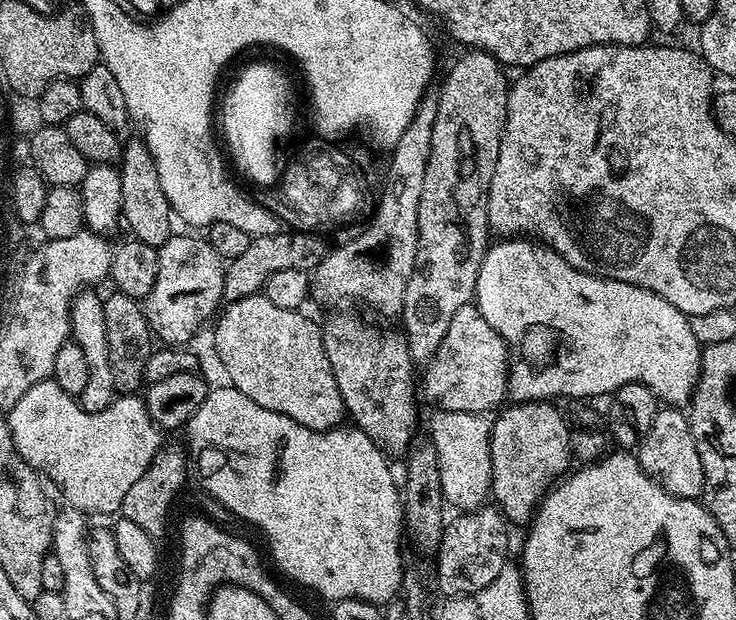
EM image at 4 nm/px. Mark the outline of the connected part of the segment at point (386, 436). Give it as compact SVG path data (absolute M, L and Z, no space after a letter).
M336 316L322 331L326 358L330 358L330 370L334 370L334 382L338 382L351 423L369 436L381 453L403 457L417 439L416 396L418 400L418 384L412 381L414 365L403 331L379 332L352 316Z

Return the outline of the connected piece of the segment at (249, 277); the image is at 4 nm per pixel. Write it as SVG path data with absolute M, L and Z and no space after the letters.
M276 230L269 231L267 236L258 236L252 239L250 246L246 249L246 254L242 254L242 258L231 261L227 265L224 274L224 300L231 302L233 300L241 300L247 296L257 295L263 289L267 280L272 274L276 274L280 270L294 270L315 269L316 265L320 263L320 257L325 255L326 248L319 244L317 237L312 234L305 234L292 230L280 230L284 232L276 232Z

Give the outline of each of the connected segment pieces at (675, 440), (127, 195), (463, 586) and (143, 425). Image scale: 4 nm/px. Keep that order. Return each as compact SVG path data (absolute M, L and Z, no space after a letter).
M657 407L650 422L650 430L646 430L636 445L634 455L641 470L671 496L695 501L703 497L706 474L702 470L702 458L698 458L698 446L694 442L692 428L688 425L688 417L679 407Z
M136 138L123 145L118 161L120 181L122 182L122 217L123 227L129 228L131 239L146 242L146 246L154 246L158 250L174 235L172 220L174 213L168 205L166 194L162 194L162 184L158 182L158 172L154 160L143 139Z
M481 506L457 516L457 520L449 519L445 523L442 542L434 553L436 584L448 598L473 596L478 590L490 586L490 582L494 582L506 567L504 555L508 552L510 528L495 507Z
M49 378L30 386L14 406L7 409L6 419L16 453L35 468L37 473L45 477L52 476L56 484L60 484L60 492L71 507L79 508L91 514L99 508L119 509L124 500L124 492L130 490L138 478L148 468L148 461L155 458L158 451L156 423L151 420L141 397L136 394L117 395L115 401L106 412L87 412L79 403L70 402L69 396Z

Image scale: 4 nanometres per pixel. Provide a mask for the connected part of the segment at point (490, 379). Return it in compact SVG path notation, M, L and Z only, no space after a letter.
M475 303L462 306L450 321L450 330L446 330L446 338L442 338L436 356L423 369L423 399L425 396L430 403L437 404L439 411L491 413L491 408L499 409L508 396L509 363L508 346L498 330L482 318Z

